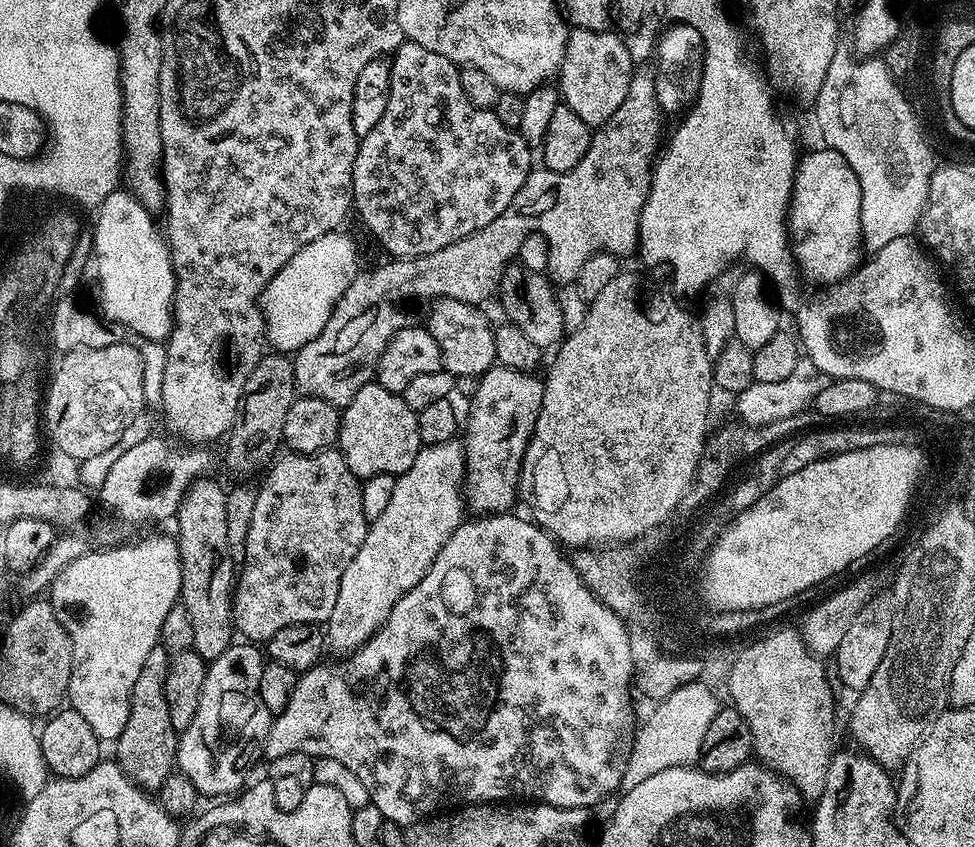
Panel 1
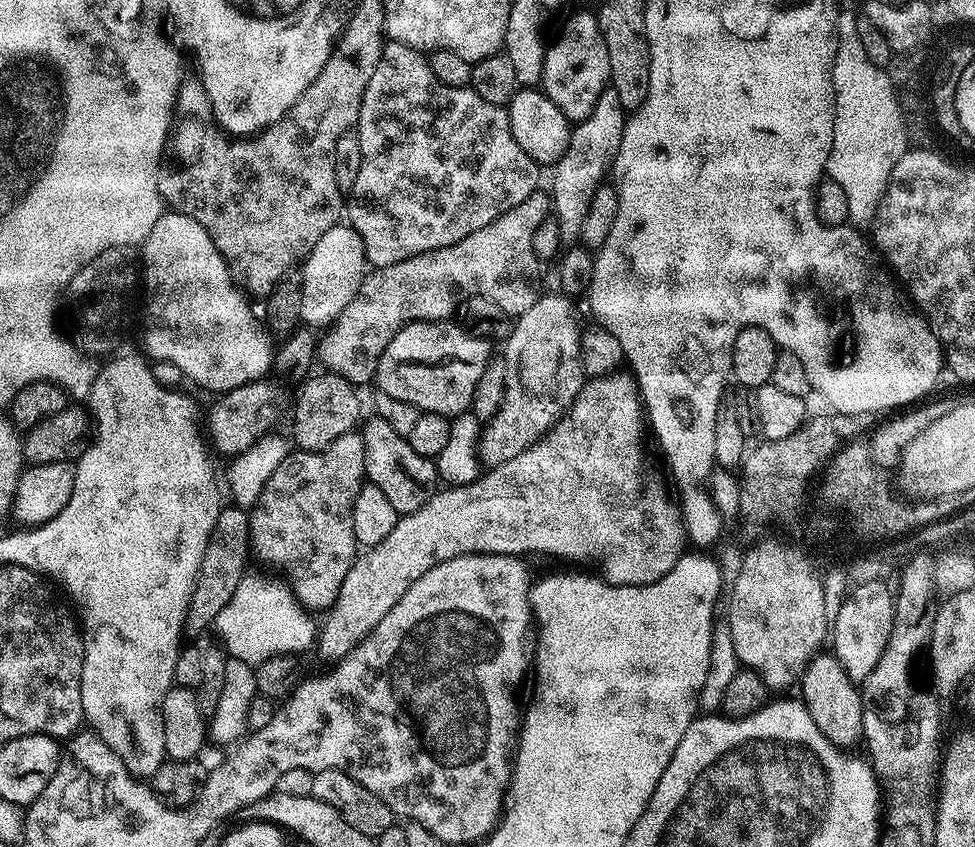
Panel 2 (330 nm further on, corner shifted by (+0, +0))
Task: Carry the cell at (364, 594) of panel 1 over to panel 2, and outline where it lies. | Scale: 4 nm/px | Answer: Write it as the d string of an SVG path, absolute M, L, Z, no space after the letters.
M563 294L544 296L525 307L521 316L515 317L510 331L503 341L504 357L502 363L506 370L504 401L496 411L496 416L483 425L478 445L478 456L485 465L495 466L522 454L531 444L543 439L553 426L564 417L575 403L586 383L580 340L582 327L576 321L576 312L572 309L573 301Z

